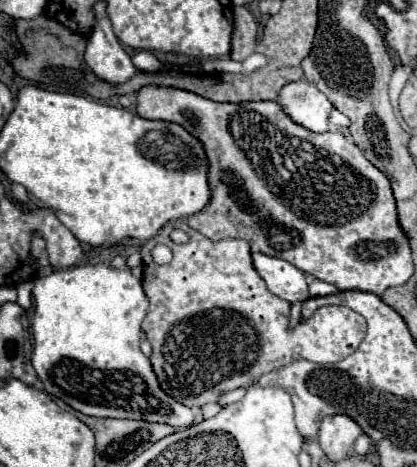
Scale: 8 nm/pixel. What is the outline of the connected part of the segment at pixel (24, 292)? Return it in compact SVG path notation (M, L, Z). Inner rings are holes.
M26 281L26 283L20 283L18 287L18 305L24 309L24 311L30 311L30 305L32 305L32 301L30 301L30 289L32 289L32 281Z

